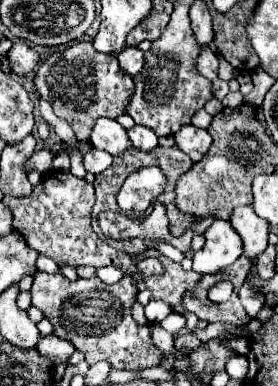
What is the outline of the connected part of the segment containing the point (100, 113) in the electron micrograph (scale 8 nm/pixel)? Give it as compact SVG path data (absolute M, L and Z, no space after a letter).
M77 41L41 63L35 79L35 89L53 107L53 113L65 119L77 139L89 139L91 127L97 117L115 119L125 113L127 97L133 91L133 79L119 69L115 55L103 55L93 49L91 41Z

